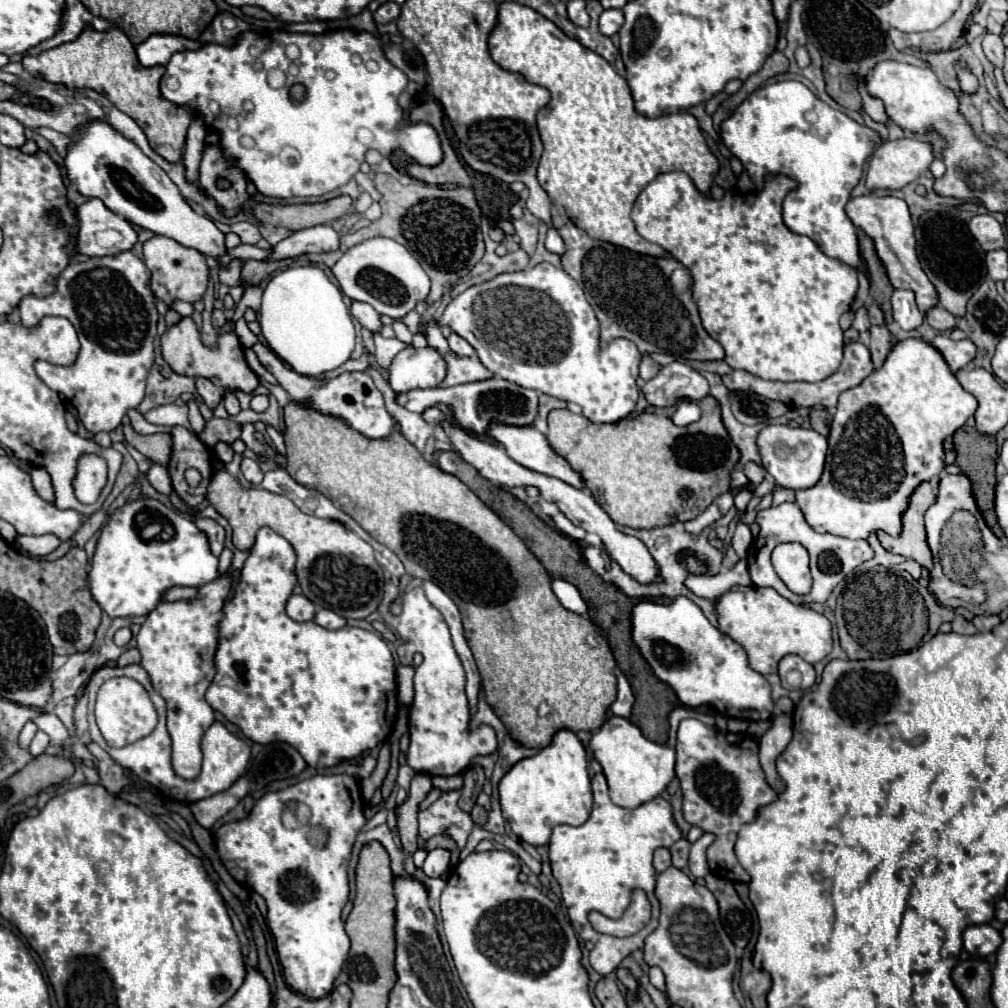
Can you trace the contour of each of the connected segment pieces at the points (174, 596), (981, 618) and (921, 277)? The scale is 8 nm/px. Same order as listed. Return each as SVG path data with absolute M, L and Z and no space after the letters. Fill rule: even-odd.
M174 587L170 591L166 591L164 601L178 601L178 599L190 599L198 593L198 589L188 589L188 587Z
M978 615L972 619L972 623L976 625L978 631L990 631L1000 623L1000 617L998 615Z
M862 195L854 197L846 203L846 215L850 221L862 229L868 237L872 237L876 245L878 259L884 263L888 279L894 289L910 289L916 295L916 305L922 313L926 313L930 307L938 303L938 293L926 273L920 267L918 255L916 255L916 239L914 239L914 225L908 211L908 205L898 197L876 197L876 195Z

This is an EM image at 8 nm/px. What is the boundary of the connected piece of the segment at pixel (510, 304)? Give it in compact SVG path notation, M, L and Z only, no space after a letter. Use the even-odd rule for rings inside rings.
M540 263L532 269L500 273L490 281L472 285L452 299L446 311L438 317L438 325L448 325L454 333L464 337L476 349L482 365L494 375L520 387L578 403L582 407L582 415L594 423L616 423L636 409L636 379L642 353L628 339L616 339L606 347L600 347L600 325L594 309L586 301L582 287L560 267Z

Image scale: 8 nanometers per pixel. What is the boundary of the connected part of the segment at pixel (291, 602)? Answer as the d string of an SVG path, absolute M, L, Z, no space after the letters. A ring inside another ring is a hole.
M292 595L286 603L286 615L294 621L312 621L316 615L316 609L310 599L304 595Z

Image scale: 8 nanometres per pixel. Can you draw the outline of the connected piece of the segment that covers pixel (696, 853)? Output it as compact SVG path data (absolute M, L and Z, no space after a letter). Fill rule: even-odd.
M704 833L692 847L690 847L690 859L688 859L688 867L692 871L694 877L706 877L708 873L708 863L706 863L706 849L708 845L714 841L714 835Z

